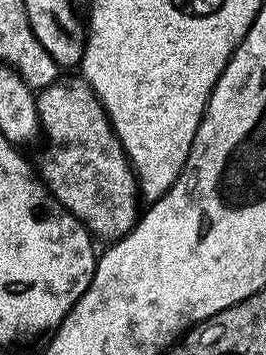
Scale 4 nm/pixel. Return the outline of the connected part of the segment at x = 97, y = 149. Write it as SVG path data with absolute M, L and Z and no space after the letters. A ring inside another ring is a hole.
M59 78L47 88L41 89L36 99L40 132L44 140L46 136L46 149L42 152L42 168L40 164L40 175L46 189L81 222L87 232L95 237L103 236L106 242L113 242L119 240L121 236L128 235L137 224L140 215L138 179L130 159L116 138L106 111L98 101L98 96L81 78L75 80Z

